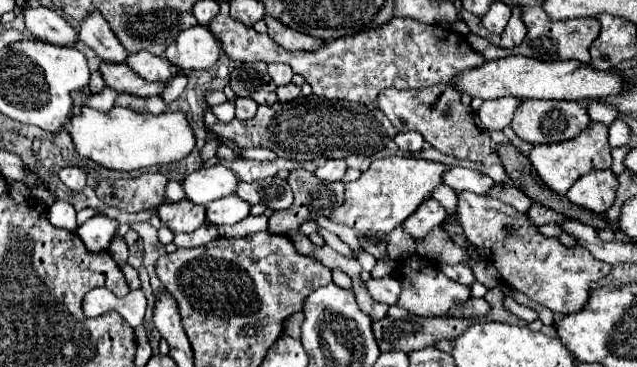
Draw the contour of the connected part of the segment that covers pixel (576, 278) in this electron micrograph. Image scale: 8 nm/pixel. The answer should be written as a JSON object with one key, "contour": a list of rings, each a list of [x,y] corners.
{"contour":[[[461,191],[457,197],[457,221],[461,223],[467,239],[475,247],[491,249],[491,263],[495,263],[507,285],[525,293],[531,301],[551,309],[553,313],[577,313],[587,303],[589,283],[603,279],[611,271],[611,265],[593,259],[587,249],[569,249],[563,247],[557,239],[539,235],[537,227],[527,221],[527,215],[519,213],[507,203],[487,195],[475,195],[471,191]]]}

